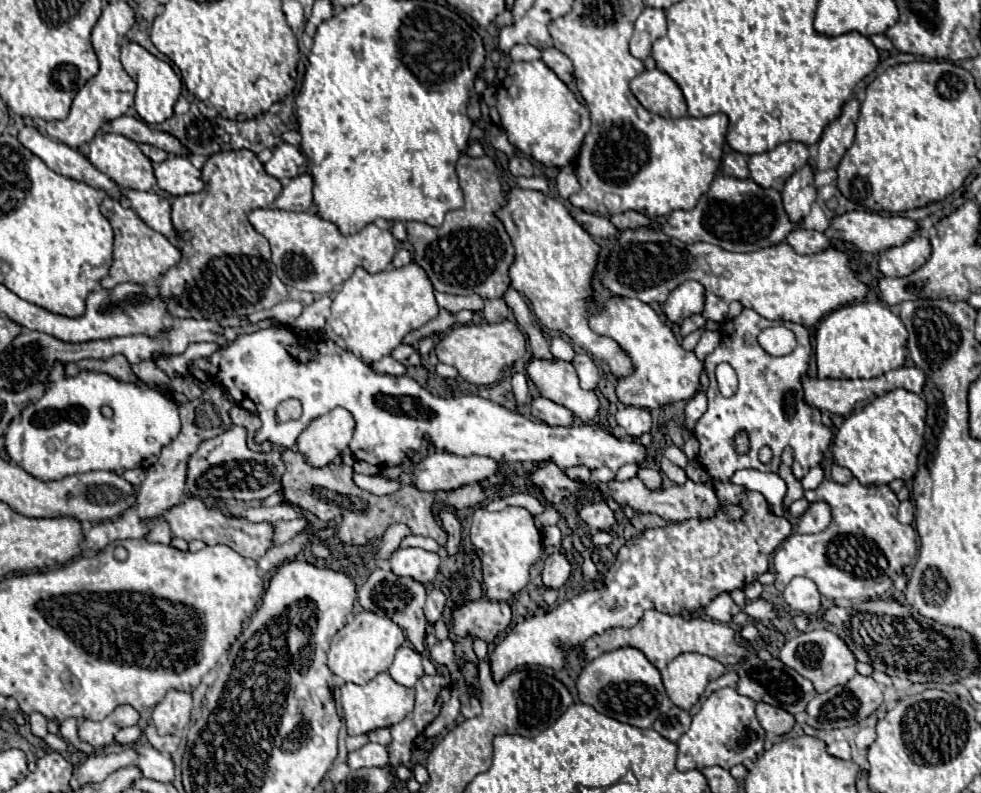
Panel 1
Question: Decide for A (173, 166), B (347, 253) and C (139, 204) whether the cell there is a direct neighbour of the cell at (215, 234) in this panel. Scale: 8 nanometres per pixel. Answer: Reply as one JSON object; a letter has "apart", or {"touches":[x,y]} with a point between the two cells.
{"A":{"touches":[195,192]},"B":{"touches":[268,243]},"C":{"touches":[172,223]}}

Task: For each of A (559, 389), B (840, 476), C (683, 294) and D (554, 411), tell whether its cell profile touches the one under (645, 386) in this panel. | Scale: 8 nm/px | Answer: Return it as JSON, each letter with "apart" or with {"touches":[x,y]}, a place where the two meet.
{"A":"apart","B":"apart","C":{"touches":[664,317]},"D":"apart"}

